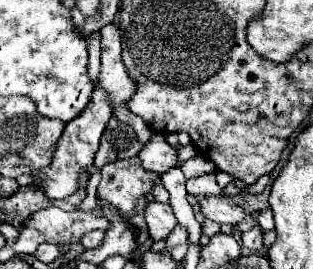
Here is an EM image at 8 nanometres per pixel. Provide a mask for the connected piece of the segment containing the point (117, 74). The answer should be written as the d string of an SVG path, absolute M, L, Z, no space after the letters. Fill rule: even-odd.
M106 24L100 30L102 44L102 70L100 84L112 96L112 104L118 106L128 102L134 94L134 82L126 74L126 68L120 58L120 30L116 24Z

